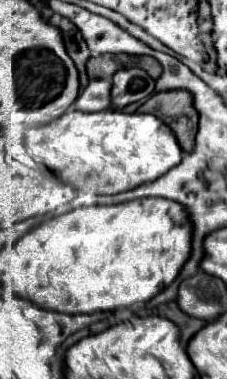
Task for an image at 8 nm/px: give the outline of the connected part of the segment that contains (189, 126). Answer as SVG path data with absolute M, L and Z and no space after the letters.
M173 89L173 91L155 93L137 111L157 115L163 123L171 127L185 153L193 149L197 127L199 127L199 115L193 107L193 99L189 91Z

